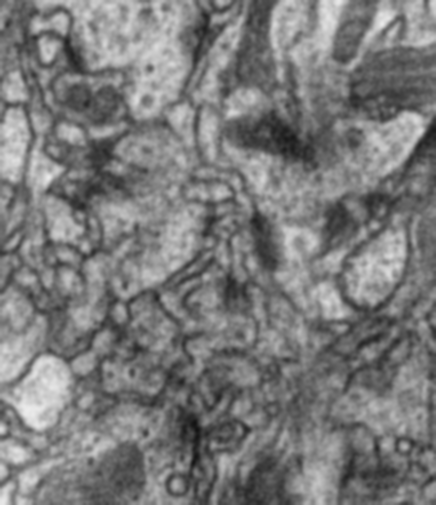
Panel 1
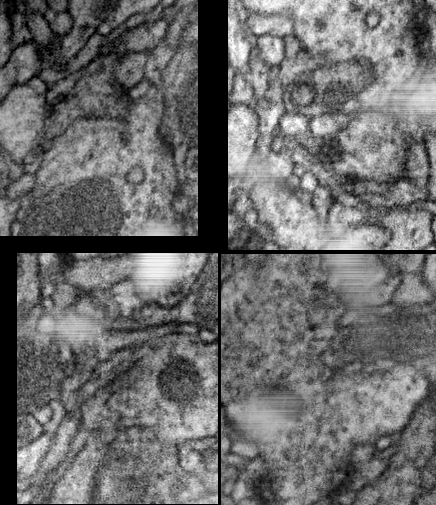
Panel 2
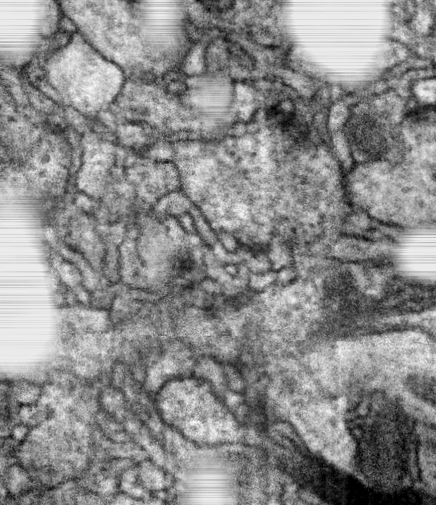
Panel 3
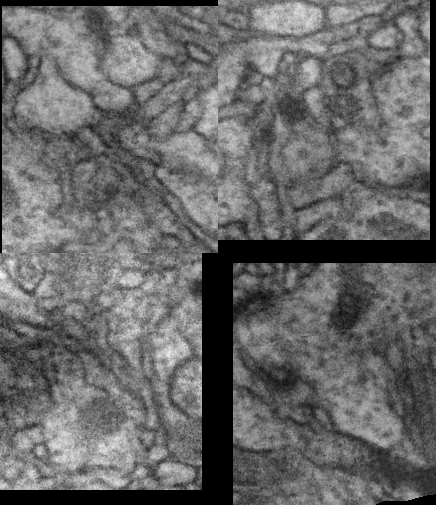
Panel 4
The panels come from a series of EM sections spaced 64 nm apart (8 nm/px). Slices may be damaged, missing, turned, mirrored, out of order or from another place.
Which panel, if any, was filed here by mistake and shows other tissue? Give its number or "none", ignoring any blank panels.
none

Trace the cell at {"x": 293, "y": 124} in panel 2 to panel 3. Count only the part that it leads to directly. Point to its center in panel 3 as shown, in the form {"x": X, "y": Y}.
{"x": 338, "y": 114}

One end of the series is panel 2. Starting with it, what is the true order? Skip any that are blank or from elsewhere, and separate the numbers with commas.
2, 4, 1, 3

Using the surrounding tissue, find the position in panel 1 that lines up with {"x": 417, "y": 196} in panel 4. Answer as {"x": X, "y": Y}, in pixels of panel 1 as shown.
{"x": 207, "y": 43}

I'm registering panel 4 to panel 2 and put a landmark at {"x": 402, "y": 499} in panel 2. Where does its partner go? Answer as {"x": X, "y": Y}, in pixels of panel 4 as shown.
{"x": 267, "y": 442}

